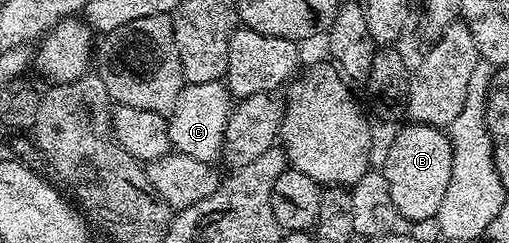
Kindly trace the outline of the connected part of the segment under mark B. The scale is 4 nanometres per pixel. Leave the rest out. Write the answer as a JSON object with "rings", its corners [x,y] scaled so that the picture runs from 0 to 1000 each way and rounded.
{"rings":[[[798,510],[794,535],[762,597],[762,634],[754,646],[750,708],[758,753],[766,753],[766,819],[774,819],[774,852],[788,897],[802,909],[843,909],[857,889],[868,852],[868,815],[876,802],[876,770],[884,770],[884,687],[888,683],[888,568],[870,527]]]}

